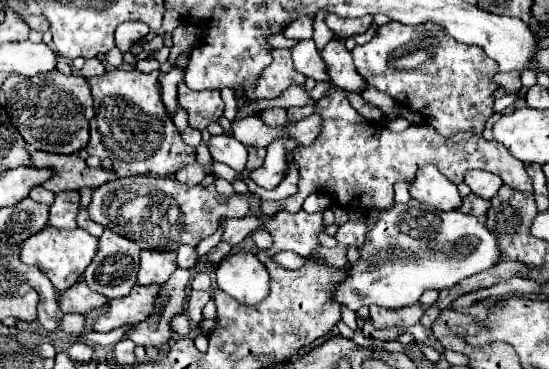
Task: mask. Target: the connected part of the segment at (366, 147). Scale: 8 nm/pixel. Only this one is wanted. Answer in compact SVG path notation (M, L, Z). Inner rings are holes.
M333 87L320 98L318 108L322 116L322 132L310 146L298 146L292 154L300 166L298 188L300 192L278 202L262 202L266 216L288 210L298 212L308 194L326 190L344 208L356 208L362 214L370 210L388 210L394 204L392 186L400 180L412 182L418 168L426 164L438 166L446 178L460 184L464 172L476 168L498 174L506 186L520 192L532 192L532 180L524 170L524 164L514 158L506 146L496 140L484 140L474 132L458 132L452 138L440 136L432 126L410 126L404 132L392 132L370 120L366 120L352 108L339 87Z

